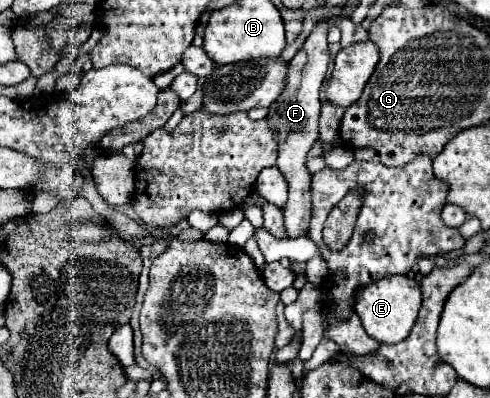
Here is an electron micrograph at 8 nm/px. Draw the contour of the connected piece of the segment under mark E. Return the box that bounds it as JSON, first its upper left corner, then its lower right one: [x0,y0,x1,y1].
[355,275,421,345]

